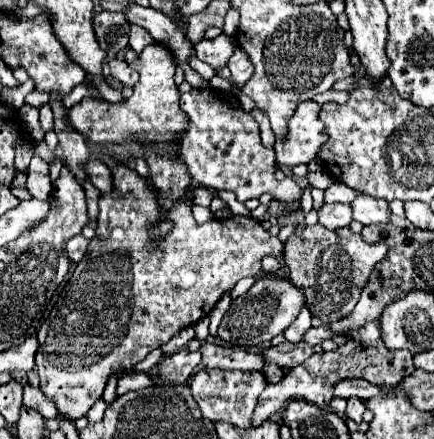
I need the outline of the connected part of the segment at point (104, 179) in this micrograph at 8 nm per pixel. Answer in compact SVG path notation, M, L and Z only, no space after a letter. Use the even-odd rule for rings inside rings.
M89 159L89 163L85 165L85 171L89 173L93 185L101 193L111 193L113 191L113 173L101 159Z

